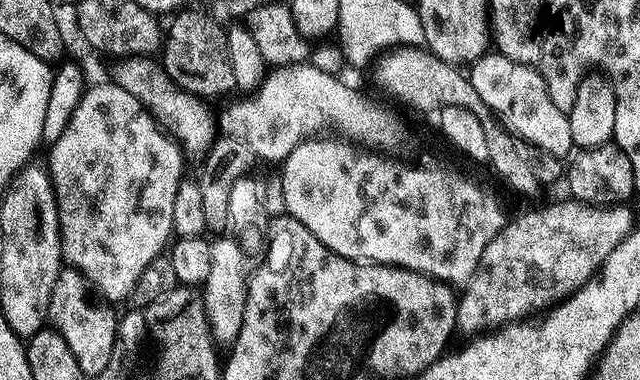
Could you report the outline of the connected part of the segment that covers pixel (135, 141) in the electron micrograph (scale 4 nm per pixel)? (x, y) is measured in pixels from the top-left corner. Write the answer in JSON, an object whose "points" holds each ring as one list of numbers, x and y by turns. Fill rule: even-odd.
{"points":[[115,82,96,84,93,88,91,85,85,91,84,97,78,102,78,106,66,126,66,130,62,130,62,138,51,141,50,148,52,148,52,153,48,156,46,167,52,178,52,188,56,191,56,205,60,211,60,251,63,259,71,267,77,268,86,277,89,285,98,290,101,297,110,294,110,302,127,301,134,282,138,282,138,277,142,275,142,270,146,270,146,266,150,266,150,262,154,262,154,258,162,255,173,239,174,194,178,194,178,186,185,175,185,155,177,142,157,124,156,119,144,107,143,102,134,98,134,94,122,90,122,86,118,86]]}

